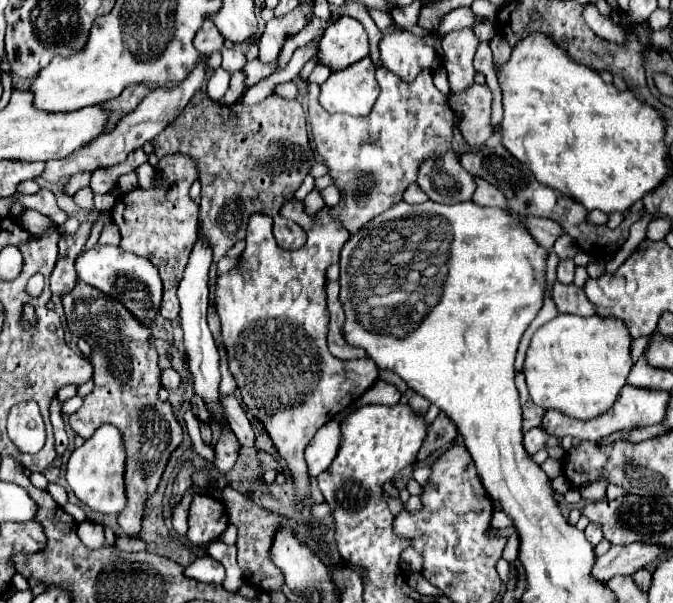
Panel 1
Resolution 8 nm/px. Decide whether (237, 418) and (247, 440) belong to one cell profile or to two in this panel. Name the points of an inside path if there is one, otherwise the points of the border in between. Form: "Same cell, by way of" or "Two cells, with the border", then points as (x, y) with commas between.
Same cell, by way of (250, 439)

